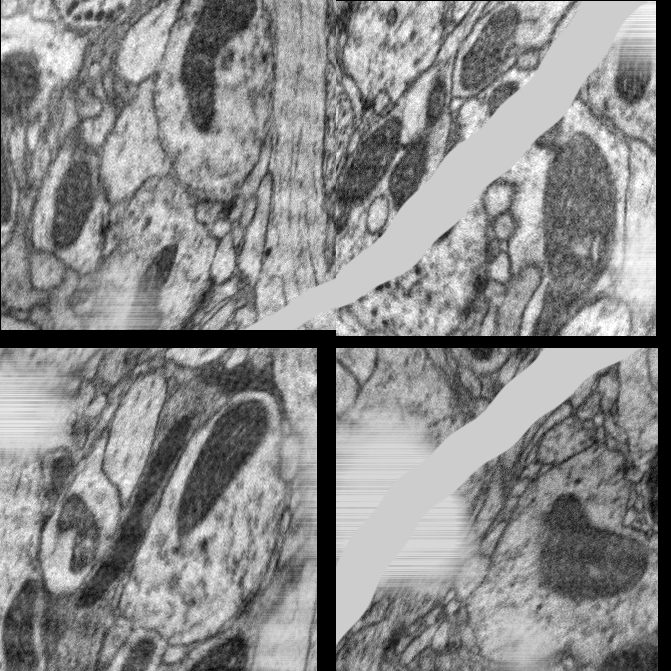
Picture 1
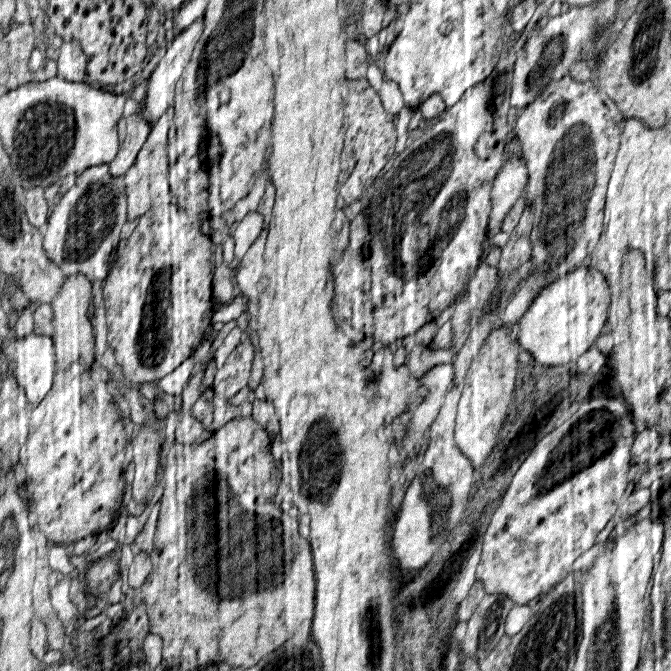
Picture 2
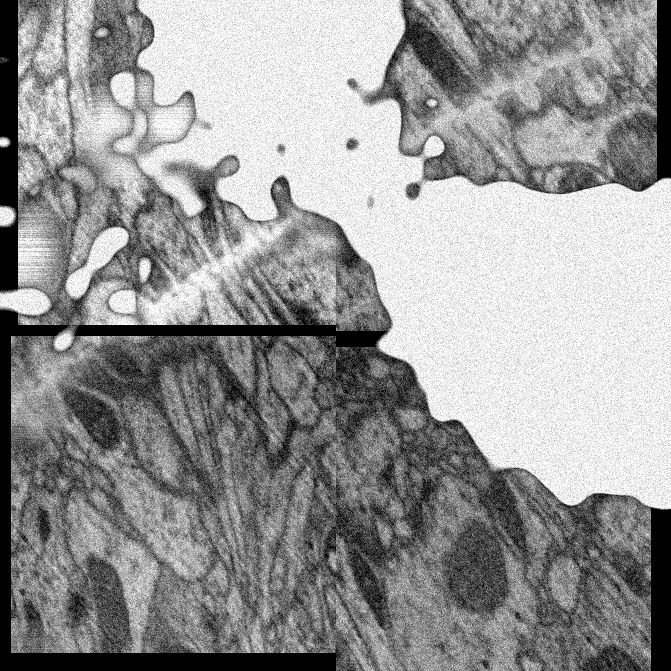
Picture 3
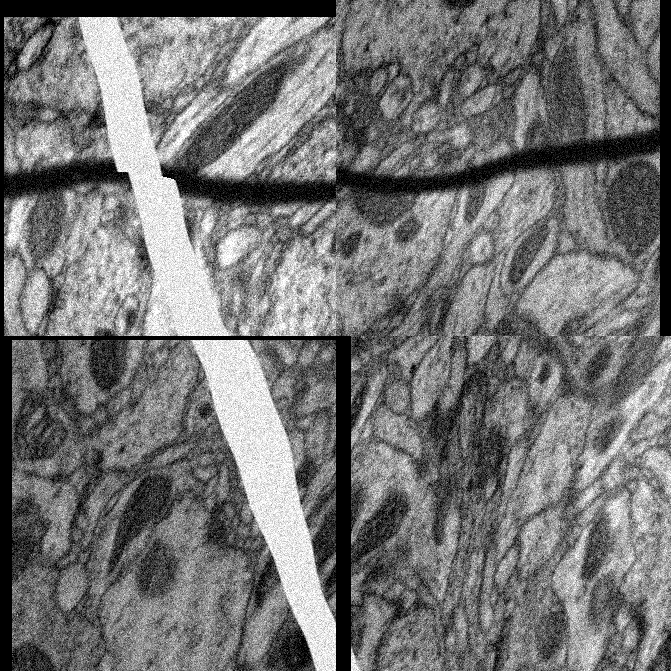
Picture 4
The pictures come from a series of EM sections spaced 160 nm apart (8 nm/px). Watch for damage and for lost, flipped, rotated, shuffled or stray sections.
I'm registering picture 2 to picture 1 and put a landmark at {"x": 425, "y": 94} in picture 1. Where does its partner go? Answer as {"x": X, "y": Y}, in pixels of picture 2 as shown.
{"x": 494, "y": 95}

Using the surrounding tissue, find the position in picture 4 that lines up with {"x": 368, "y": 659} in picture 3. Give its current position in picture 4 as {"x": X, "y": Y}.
{"x": 278, "y": 650}

